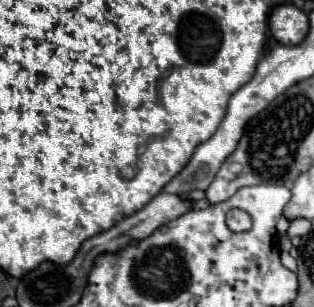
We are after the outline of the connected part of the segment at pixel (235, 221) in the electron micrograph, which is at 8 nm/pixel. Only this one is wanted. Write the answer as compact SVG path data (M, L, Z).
M231 209L227 213L227 225L231 231L249 231L251 229L251 217L241 209Z

